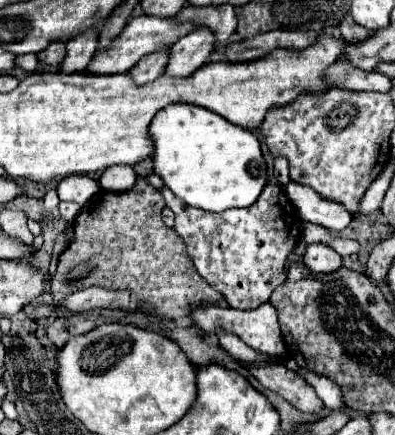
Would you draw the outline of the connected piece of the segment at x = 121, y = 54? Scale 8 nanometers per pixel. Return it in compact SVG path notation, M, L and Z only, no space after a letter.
M136 16L132 18L126 28L122 30L122 34L110 44L110 48L102 50L100 54L96 54L90 62L90 66L86 68L86 72L90 74L124 74L128 72L144 54L152 54L154 50L166 50L170 48L174 42L178 42L180 36L186 36L188 32L192 32L194 28L200 28L200 24L194 22L180 22L176 18L154 18L154 16Z

